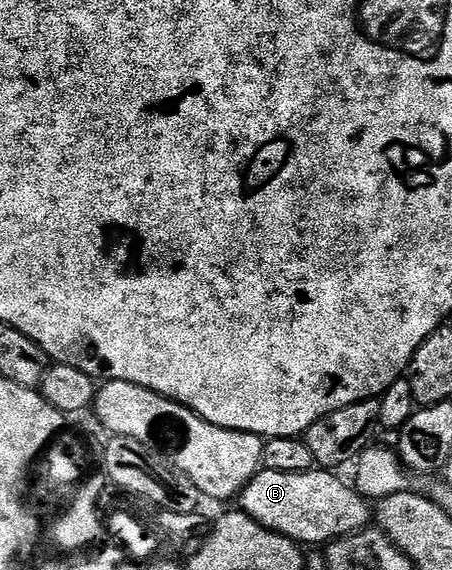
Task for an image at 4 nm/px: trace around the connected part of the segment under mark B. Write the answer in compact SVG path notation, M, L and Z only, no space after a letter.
M263 467L242 488L241 512L303 547L325 547L341 537L363 532L372 521L371 502L357 488L349 489L338 475L321 467L303 473Z

